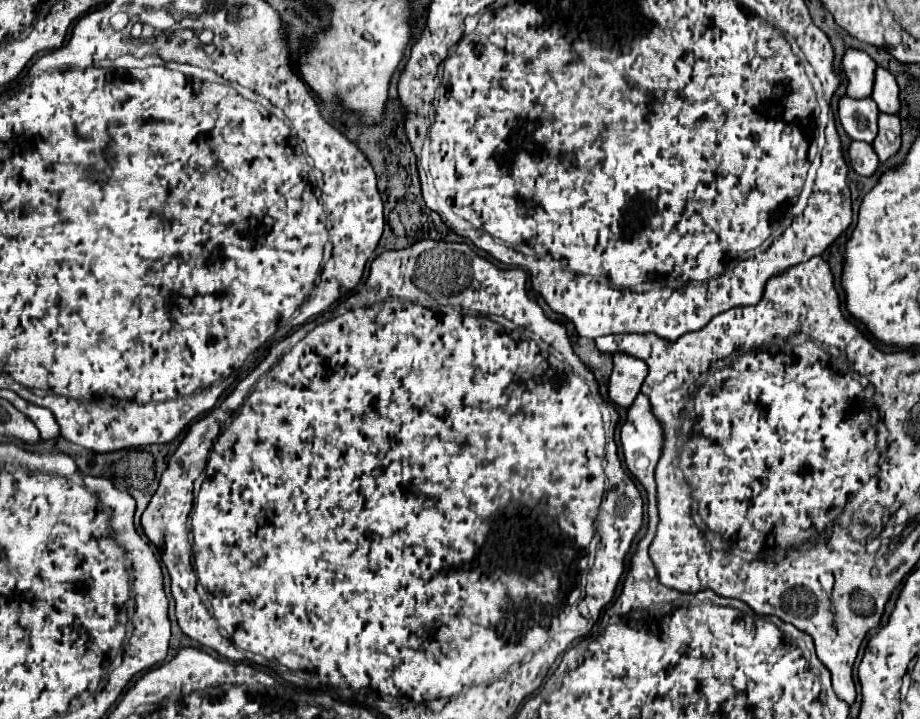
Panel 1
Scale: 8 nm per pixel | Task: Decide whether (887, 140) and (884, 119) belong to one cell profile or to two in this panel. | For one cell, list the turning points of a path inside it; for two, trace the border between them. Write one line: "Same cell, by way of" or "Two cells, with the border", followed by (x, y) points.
Same cell, by way of (883, 139)

